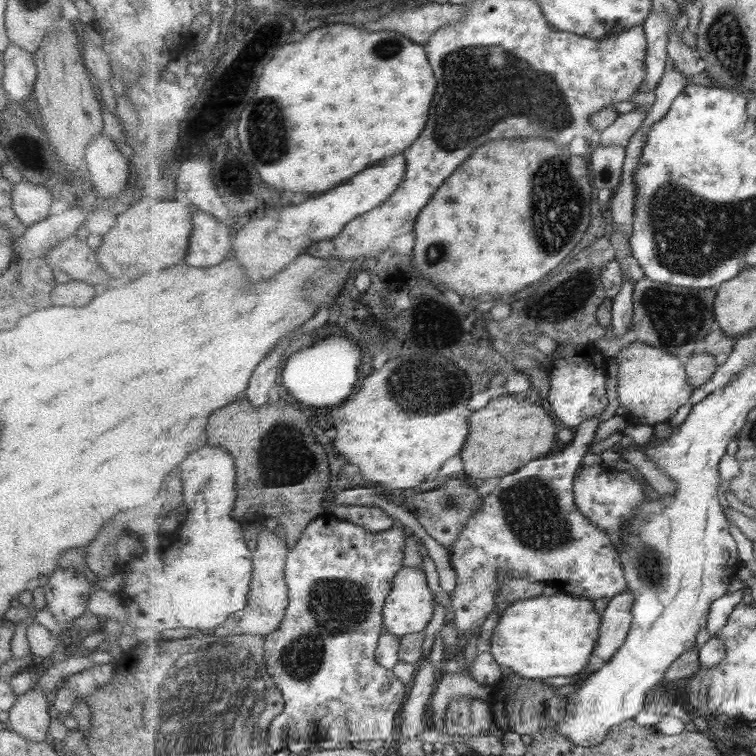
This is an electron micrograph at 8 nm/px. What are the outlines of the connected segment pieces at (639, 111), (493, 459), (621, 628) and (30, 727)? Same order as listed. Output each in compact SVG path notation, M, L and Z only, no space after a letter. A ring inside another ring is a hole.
M651 106L637 107L633 112L622 114L613 126L601 133L599 146L625 146L635 136L636 128L642 126L649 116Z
M498 391L492 394L492 398L490 399L489 403L483 407L483 410L478 410L473 413L470 420L470 434L471 438L467 440L467 446L465 446L465 450L463 450L463 460L465 463L465 470L467 470L467 474L471 476L471 478L483 478L483 480L487 480L487 478L495 478L495 476L504 476L513 474L517 472L522 466L529 464L532 460L540 459L545 456L550 456L552 454L547 454L549 450L551 450L551 446L555 444L555 436L557 436L557 424L555 424L555 420L549 416L549 412L547 409L540 404L539 400L533 397L532 394L527 394L526 399L523 396L519 396L519 394L509 394L505 391Z
M629 590L612 598L602 614L599 643L594 652L595 656L608 662L625 645L634 625L632 610L635 601L635 595Z
M36 683L16 697L8 710L7 726L27 740L41 742L50 723L48 708L46 694Z

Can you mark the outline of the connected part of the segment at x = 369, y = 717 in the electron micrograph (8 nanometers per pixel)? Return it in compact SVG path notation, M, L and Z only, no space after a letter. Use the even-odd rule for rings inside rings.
M328 512L310 524L311 526L305 530L297 546L294 546L288 553L285 577L290 588L290 605L281 628L275 630L273 634L266 638L266 646L264 647L266 650L267 668L275 682L278 683L278 687L282 690L286 700L284 711L270 726L269 752L271 754L289 748L289 742L299 742L301 738L310 738L313 743L322 745L322 747L329 750L354 746L356 742L364 744L371 742L371 740L382 740L388 743L395 736L395 728L397 728L395 722L397 722L397 716L400 716L399 712L401 712L401 708L405 704L405 696L407 696L405 684L399 678L396 678L391 670L378 663L376 650L382 634L386 632L384 629L384 608L388 596L392 591L395 578L405 567L404 548L409 532L400 525L396 525L393 529L381 533L373 533L361 526L357 526L357 524L351 524L347 520L339 519Z

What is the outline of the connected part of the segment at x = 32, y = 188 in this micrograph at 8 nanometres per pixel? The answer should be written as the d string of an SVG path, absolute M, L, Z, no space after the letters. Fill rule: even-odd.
M20 181L13 185L10 199L15 216L28 227L47 216L47 210L52 202L51 188L45 184Z

